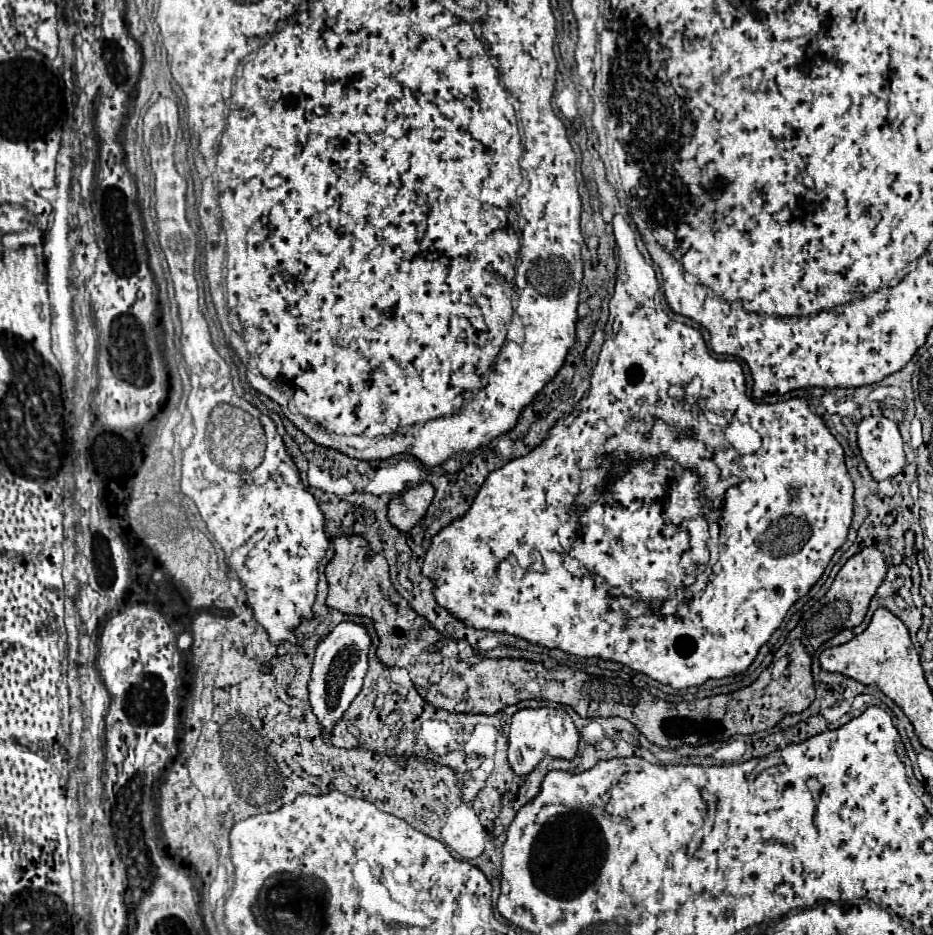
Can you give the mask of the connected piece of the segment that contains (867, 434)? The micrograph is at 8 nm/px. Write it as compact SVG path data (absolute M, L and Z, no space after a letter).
M864 417L858 425L858 447L874 481L892 479L906 465L898 425L886 417Z

